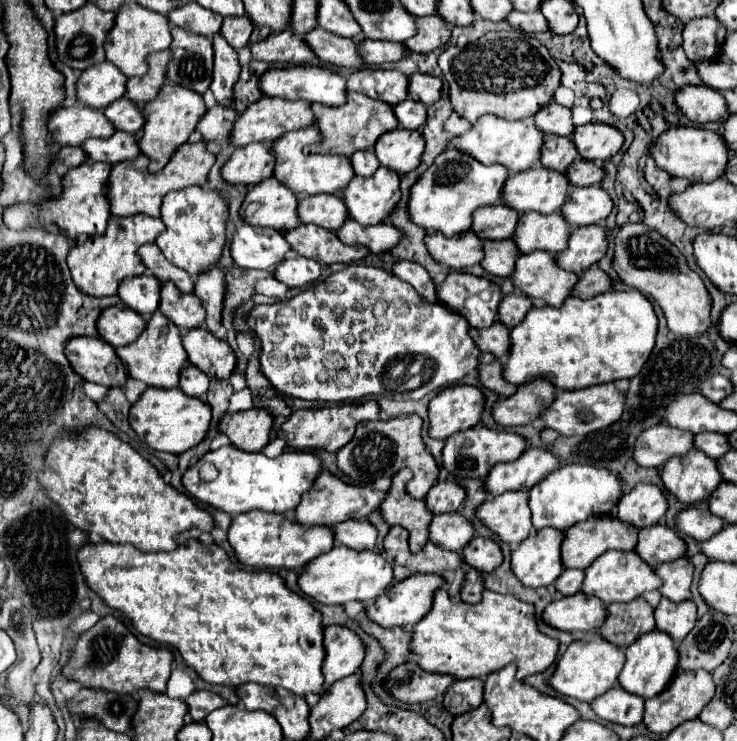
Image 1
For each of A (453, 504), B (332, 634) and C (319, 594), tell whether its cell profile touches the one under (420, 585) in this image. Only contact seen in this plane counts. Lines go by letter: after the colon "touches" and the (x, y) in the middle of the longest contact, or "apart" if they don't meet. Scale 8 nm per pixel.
A: apart
B: apart
C: touches (380, 594)

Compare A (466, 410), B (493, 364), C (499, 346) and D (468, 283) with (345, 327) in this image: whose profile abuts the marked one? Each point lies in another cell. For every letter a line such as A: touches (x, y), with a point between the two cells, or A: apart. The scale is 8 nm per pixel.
A: touches (446, 387)
B: touches (477, 362)
C: touches (473, 341)
D: touches (455, 311)

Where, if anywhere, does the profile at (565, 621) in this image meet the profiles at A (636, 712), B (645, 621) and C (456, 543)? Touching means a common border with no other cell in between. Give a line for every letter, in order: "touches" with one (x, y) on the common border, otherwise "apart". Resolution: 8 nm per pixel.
A: apart
B: touches (602, 618)
C: apart

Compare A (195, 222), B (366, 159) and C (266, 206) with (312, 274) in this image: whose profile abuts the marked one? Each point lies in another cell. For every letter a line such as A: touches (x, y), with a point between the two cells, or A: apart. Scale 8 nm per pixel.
A: apart
B: apart
C: apart

